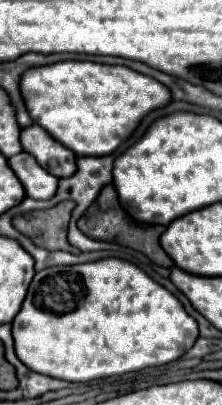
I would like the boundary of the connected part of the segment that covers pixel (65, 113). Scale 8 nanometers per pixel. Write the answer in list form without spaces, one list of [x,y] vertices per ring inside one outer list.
[[[58,61],[32,67],[20,77],[20,93],[32,121],[78,157],[112,153],[148,111],[170,101],[170,91],[158,81],[124,65],[92,61]]]

